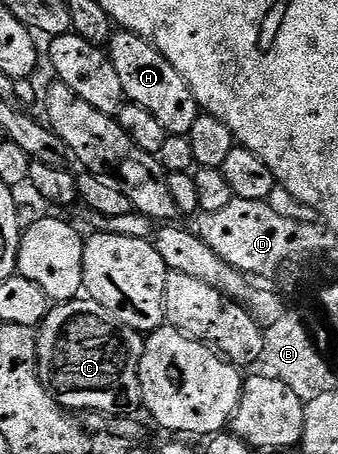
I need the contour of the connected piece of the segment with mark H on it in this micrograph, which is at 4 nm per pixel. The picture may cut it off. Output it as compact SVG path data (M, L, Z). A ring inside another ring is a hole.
M116 30L111 36L109 54L113 65L117 69L117 77L121 77L124 96L130 102L141 105L161 121L161 125L167 130L168 135L186 135L193 129L193 121L201 113L198 101L193 97L193 89L165 61L165 57L149 41L145 41L137 33Z

